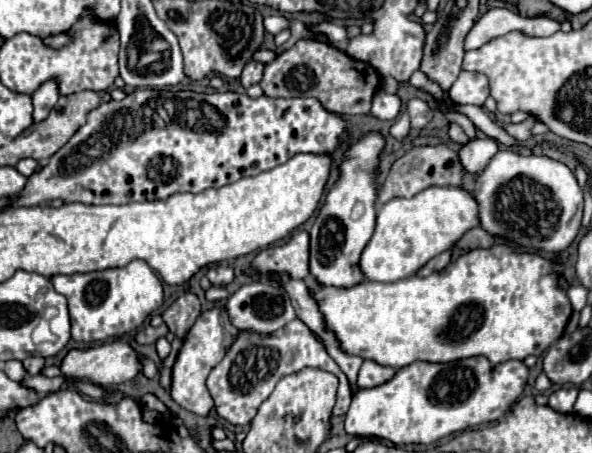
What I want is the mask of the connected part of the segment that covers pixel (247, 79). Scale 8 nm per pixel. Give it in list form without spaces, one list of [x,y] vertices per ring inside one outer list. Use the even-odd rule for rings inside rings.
[[[250,61],[250,63],[246,65],[246,69],[244,69],[240,81],[242,81],[242,85],[248,89],[250,85],[260,83],[262,73],[264,73],[264,63],[260,63],[260,61]]]

